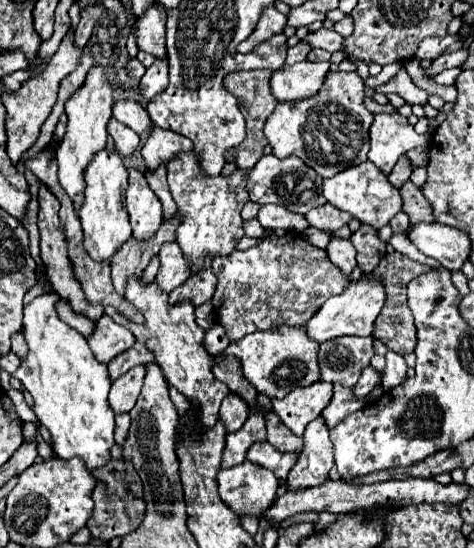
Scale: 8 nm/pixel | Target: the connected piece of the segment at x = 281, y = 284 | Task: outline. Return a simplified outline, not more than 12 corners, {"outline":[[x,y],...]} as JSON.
{"outline":[[301,235],[215,257],[231,341],[301,327],[349,277]]}

